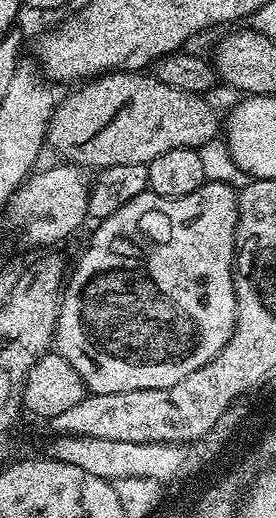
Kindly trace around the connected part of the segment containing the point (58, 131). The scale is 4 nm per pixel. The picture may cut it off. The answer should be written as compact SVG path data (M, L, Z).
M110 70L90 79L82 88L77 88L65 101L54 107L47 127L47 144L74 166L82 169L100 170L111 166L144 164L146 166L159 154L172 148L196 148L212 144L219 136L219 120L204 95L195 92L181 92L175 86L159 82L152 74L140 76L129 70Z

